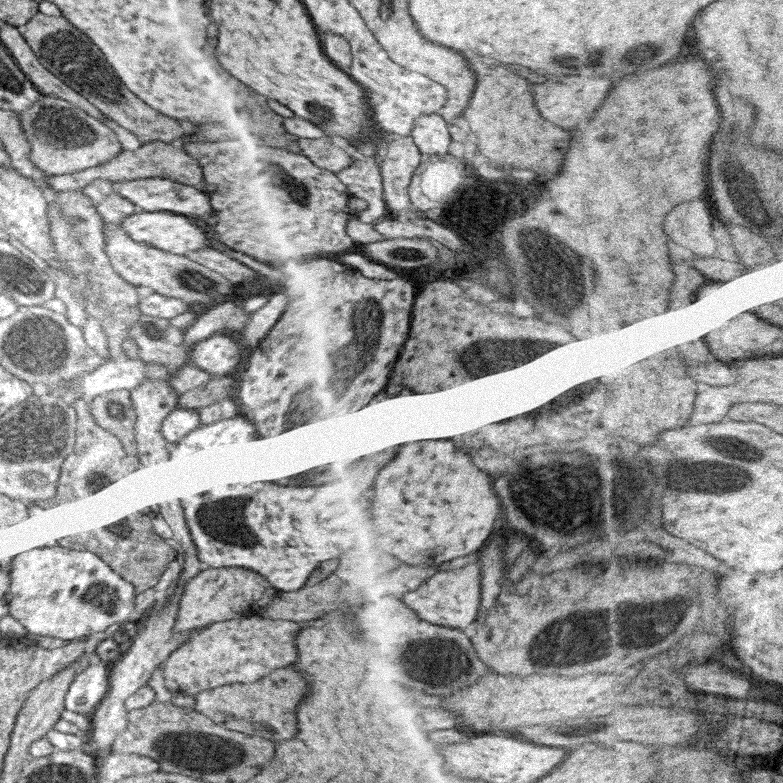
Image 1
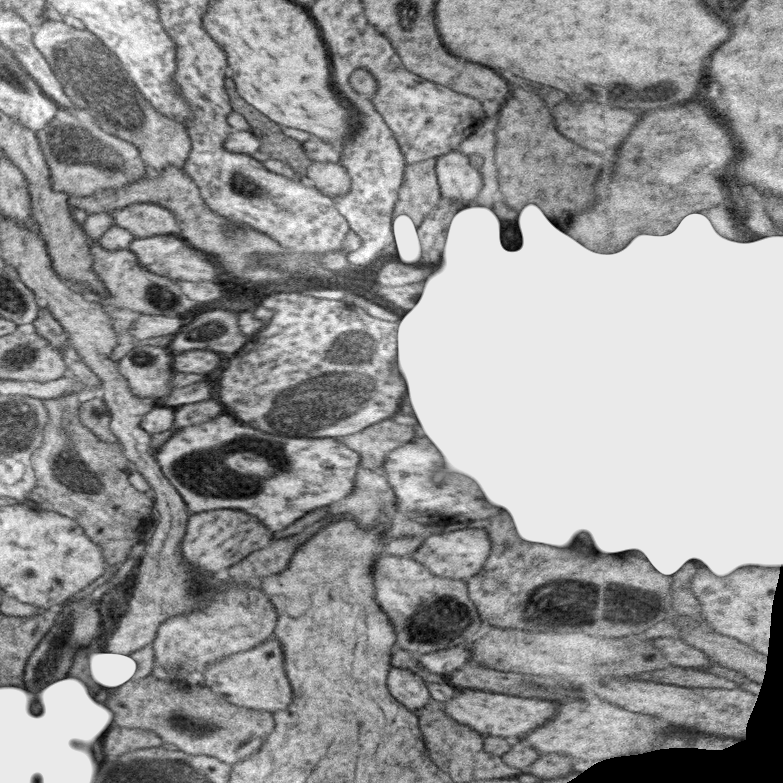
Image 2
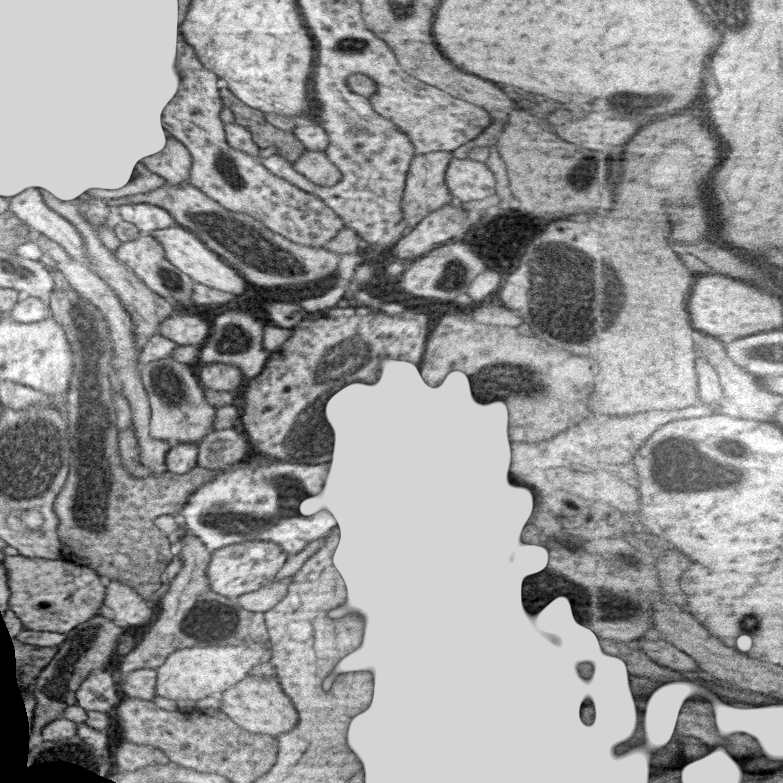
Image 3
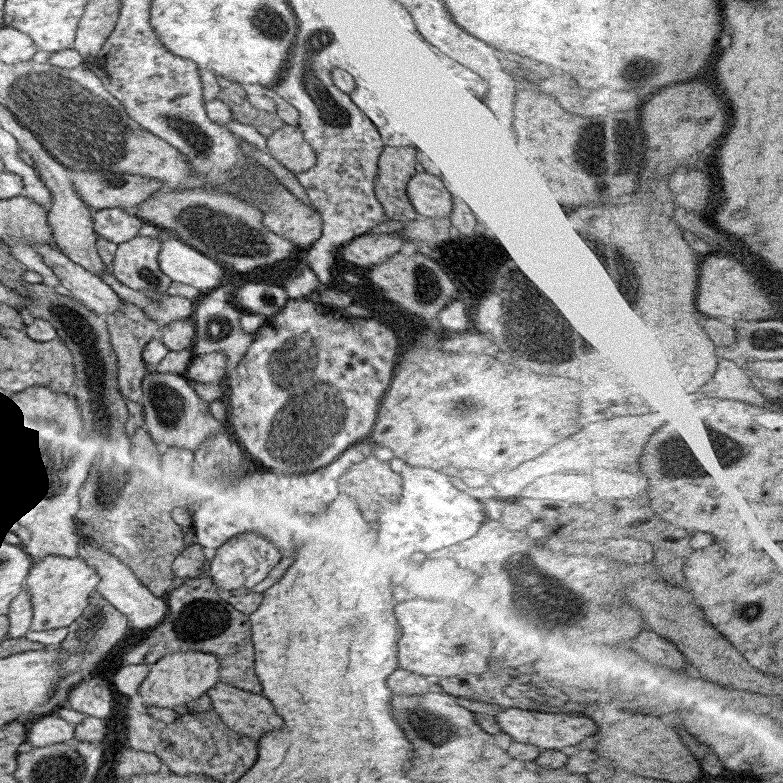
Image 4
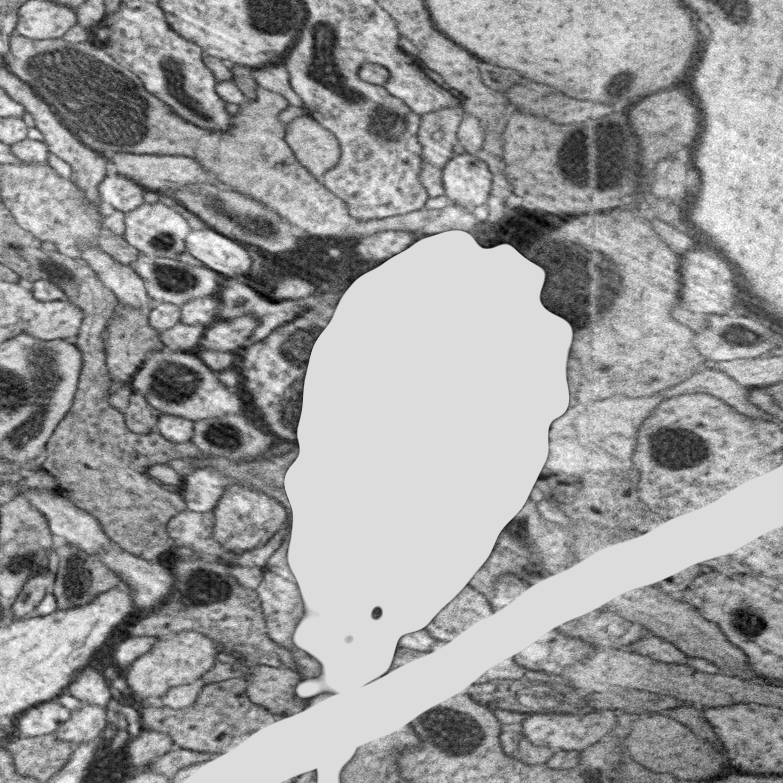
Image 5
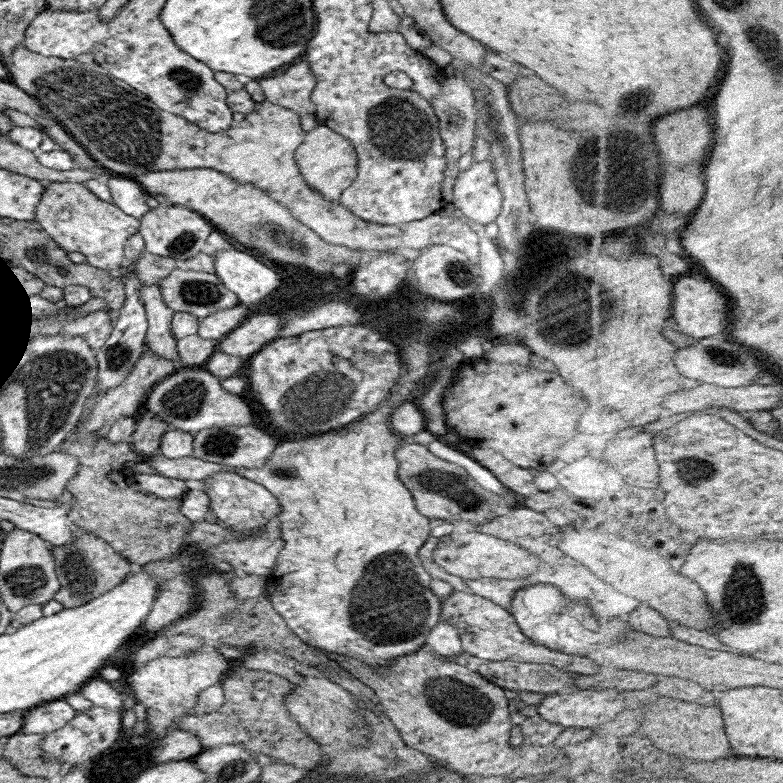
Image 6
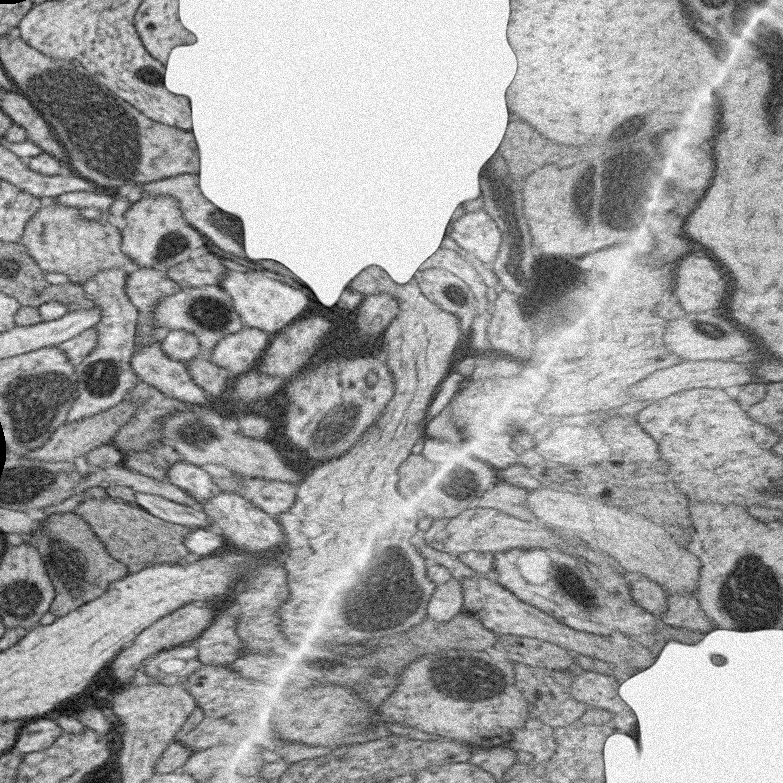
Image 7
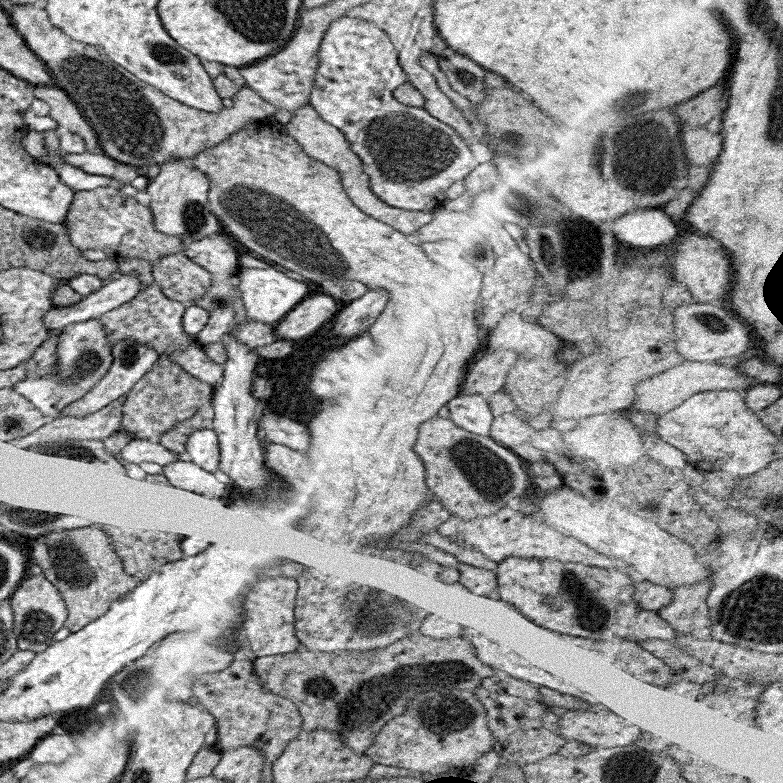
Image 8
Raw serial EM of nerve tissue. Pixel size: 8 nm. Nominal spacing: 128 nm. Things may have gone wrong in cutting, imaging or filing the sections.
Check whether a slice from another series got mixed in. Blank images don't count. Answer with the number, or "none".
none

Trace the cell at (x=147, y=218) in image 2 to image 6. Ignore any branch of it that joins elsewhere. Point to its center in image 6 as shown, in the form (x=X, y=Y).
(x=130, y=195)

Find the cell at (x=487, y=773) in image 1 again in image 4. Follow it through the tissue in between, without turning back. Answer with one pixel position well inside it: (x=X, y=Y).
(x=547, y=732)

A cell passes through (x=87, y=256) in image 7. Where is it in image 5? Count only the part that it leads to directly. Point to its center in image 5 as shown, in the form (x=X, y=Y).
(x=54, y=208)

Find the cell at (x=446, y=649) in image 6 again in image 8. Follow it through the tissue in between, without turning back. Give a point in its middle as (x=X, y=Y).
(x=445, y=624)

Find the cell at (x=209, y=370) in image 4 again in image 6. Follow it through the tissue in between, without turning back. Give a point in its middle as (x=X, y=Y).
(x=254, y=333)

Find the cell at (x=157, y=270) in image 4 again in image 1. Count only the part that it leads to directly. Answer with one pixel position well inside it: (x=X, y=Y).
(x=172, y=274)

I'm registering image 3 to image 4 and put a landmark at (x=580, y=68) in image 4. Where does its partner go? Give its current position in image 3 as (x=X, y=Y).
(x=576, y=104)

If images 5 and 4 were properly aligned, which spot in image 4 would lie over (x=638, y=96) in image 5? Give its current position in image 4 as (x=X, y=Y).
(x=659, y=91)

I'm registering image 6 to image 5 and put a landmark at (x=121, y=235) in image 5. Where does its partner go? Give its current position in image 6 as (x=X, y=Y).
(x=136, y=245)

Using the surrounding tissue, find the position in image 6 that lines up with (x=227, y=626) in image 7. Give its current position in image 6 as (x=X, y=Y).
(x=237, y=607)

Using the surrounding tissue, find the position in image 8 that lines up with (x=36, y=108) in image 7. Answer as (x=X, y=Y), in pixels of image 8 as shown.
(x=54, y=89)

